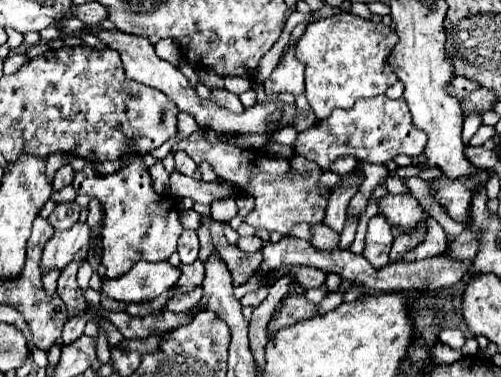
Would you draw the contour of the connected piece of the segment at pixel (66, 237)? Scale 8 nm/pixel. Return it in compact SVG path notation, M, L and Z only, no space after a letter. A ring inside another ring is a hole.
M77 222L77 226L71 226L69 230L55 232L51 240L47 240L43 250L43 272L49 268L63 270L67 262L73 258L85 258L89 250L91 240L91 228L87 222Z

